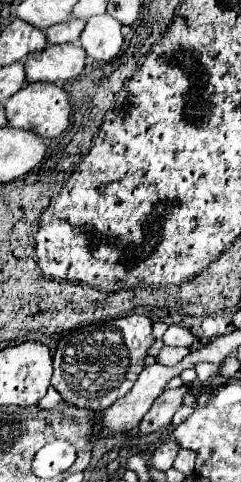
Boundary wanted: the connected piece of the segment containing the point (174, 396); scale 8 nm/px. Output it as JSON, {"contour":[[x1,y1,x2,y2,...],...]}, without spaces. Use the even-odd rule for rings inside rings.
{"contour":[[184,383,176,389,166,389,140,421,138,435,149,435,170,425,174,413,182,407,182,399,186,393,196,393,196,387,192,383]]}

